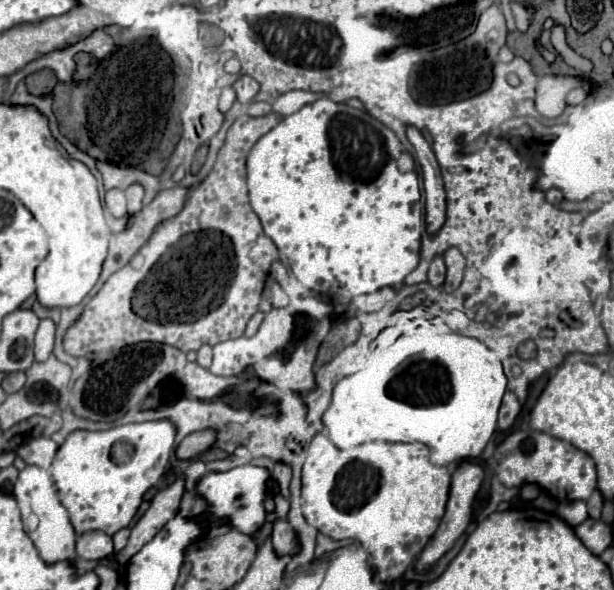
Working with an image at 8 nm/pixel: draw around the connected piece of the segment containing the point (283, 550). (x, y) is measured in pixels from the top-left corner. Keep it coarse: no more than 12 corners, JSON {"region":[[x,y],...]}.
{"region":[[274,521],[272,545],[278,557],[300,553],[286,521]]}

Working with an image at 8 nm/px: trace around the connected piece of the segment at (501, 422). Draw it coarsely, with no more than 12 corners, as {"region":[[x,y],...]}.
{"region":[[506,391],[498,415],[498,427],[508,429],[520,415],[522,405]]}

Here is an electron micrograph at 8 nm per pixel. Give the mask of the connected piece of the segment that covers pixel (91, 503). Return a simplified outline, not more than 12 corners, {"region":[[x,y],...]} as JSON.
{"region":[[170,419],[74,431],[48,469],[76,533],[114,535],[170,461]]}

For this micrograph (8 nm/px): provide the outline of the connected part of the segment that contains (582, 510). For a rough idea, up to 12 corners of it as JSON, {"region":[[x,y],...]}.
{"region":[[560,503],[556,515],[570,527],[588,519],[586,503]]}

